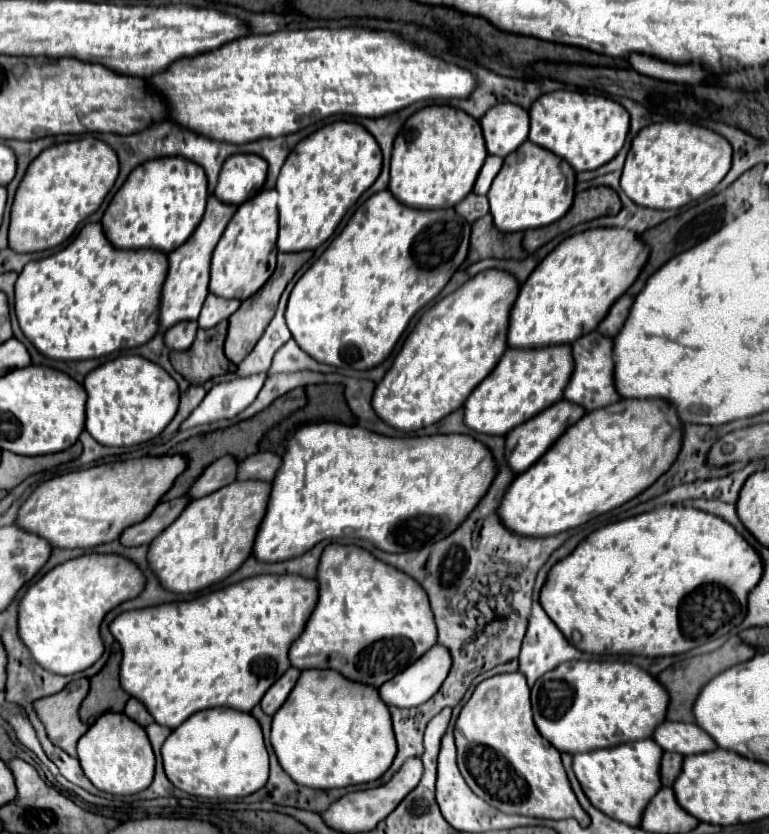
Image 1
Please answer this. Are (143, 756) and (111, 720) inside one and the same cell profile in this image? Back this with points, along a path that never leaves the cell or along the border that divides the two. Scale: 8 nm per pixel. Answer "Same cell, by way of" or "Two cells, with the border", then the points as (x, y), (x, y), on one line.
Same cell, by way of (142, 757), (134, 759)

